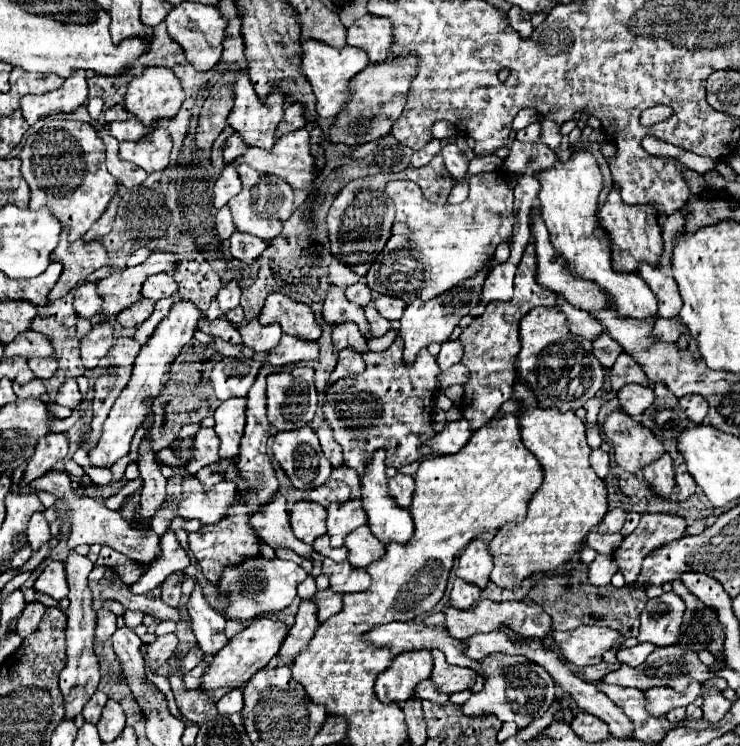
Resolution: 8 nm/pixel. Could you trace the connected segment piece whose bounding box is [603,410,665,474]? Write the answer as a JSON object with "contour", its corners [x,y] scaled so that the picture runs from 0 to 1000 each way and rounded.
{"contour":[[[842,550],[820,558],[815,579],[828,595],[831,622],[853,635],[861,635],[861,630],[869,630],[899,609],[896,595],[880,582],[880,576],[858,566]]]}

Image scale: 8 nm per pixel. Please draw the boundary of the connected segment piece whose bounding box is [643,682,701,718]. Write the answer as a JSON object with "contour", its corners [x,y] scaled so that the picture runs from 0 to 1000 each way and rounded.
{"contour":[[[936,914],[923,930],[918,930],[912,925],[901,925],[901,922],[874,922],[869,928],[869,933],[874,938],[874,954],[885,962],[893,962],[915,946],[931,946],[934,941],[939,941],[939,936],[945,933],[945,925],[947,925],[947,920],[942,914]]]}

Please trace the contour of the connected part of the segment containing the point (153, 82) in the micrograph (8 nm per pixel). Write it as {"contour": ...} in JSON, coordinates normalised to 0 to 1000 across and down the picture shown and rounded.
{"contour":[[[196,91],[191,102],[182,102],[174,110],[166,142],[177,153],[182,153],[196,169],[204,169],[212,161],[234,158],[242,150],[247,134],[250,134],[250,123],[242,113],[242,105],[234,99],[234,94],[228,94],[228,91]]]}

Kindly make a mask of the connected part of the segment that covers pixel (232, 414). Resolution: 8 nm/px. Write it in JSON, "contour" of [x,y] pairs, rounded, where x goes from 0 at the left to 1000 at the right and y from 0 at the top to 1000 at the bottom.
{"contour":[[[312,534],[299,539],[299,544],[291,550],[291,566],[291,579],[299,590],[296,614],[318,614],[323,609],[323,590],[331,574],[331,536]]]}

